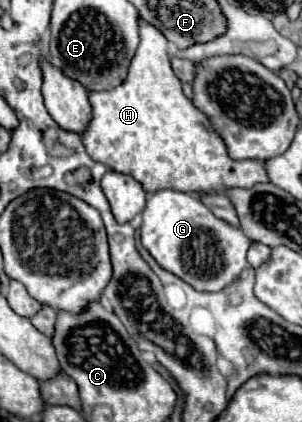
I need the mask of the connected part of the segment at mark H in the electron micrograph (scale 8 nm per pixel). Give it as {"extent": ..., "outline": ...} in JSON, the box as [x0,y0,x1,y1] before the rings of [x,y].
{"extent":[81,17,267,193],"outline":[[[139,17],[141,41],[129,63],[127,79],[111,91],[89,91],[91,121],[81,133],[83,145],[93,161],[109,165],[113,171],[137,179],[145,191],[155,193],[161,189],[175,189],[185,193],[209,193],[225,191],[229,187],[253,187],[255,183],[265,183],[267,173],[261,161],[233,161],[227,155],[223,139],[211,129],[209,119],[187,99],[181,91],[181,81],[171,69],[171,57],[167,53],[167,39],[161,31]]]}

